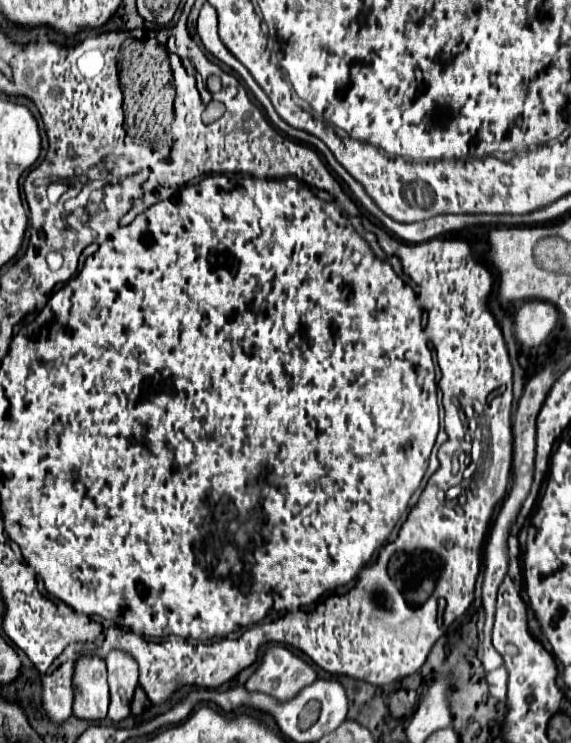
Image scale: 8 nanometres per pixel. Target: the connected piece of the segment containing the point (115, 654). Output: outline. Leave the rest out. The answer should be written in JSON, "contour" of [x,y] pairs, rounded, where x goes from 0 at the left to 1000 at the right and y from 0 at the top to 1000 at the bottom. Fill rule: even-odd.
{"contour":[[[193,875],[186,883],[189,921],[193,921],[193,956],[189,966],[200,972],[228,961],[235,926],[242,923],[242,894],[217,875]]]}

